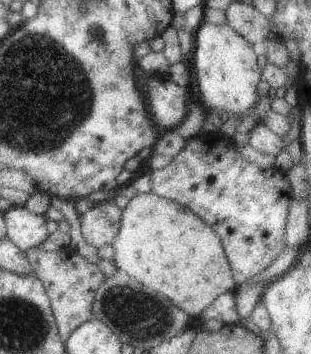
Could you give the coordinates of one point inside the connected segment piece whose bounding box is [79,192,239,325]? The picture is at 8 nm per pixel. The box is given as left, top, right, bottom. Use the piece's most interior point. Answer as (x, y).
(162, 245)

